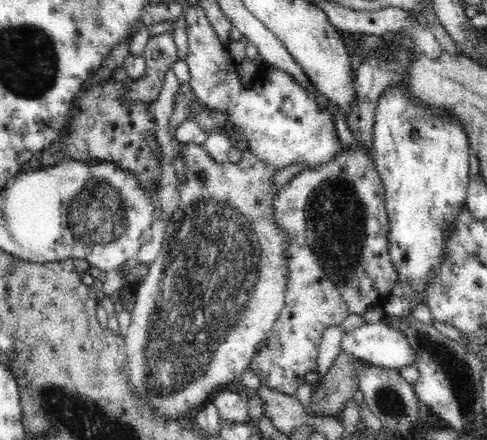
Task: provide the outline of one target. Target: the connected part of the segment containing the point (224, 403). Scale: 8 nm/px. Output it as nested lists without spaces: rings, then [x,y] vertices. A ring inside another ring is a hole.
[[[238,387],[219,390],[212,401],[218,409],[220,422],[225,422],[225,424],[234,424],[234,422],[251,424],[249,418],[247,418],[247,398]]]

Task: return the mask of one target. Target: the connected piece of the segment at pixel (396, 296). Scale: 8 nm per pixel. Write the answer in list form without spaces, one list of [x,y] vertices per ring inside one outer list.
[[[390,85],[382,92],[373,126],[373,161],[385,188],[386,212],[390,217],[387,227],[388,250],[394,269],[398,271],[398,284],[392,288],[383,300],[383,310],[390,317],[407,315],[410,319],[410,308],[414,302],[414,292],[424,296],[424,290],[436,281],[437,270],[445,260],[446,241],[449,230],[456,225],[456,216],[465,204],[468,183],[470,180],[470,143],[466,129],[458,121],[452,121],[439,110],[419,109],[411,102],[403,90],[390,89]]]

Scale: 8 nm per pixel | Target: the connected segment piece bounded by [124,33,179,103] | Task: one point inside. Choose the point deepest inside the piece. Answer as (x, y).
(160, 53)

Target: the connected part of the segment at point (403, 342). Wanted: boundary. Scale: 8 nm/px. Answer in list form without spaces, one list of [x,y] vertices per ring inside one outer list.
[[[364,322],[359,328],[344,333],[340,351],[384,369],[412,366],[418,356],[410,347],[408,337],[384,322]]]

